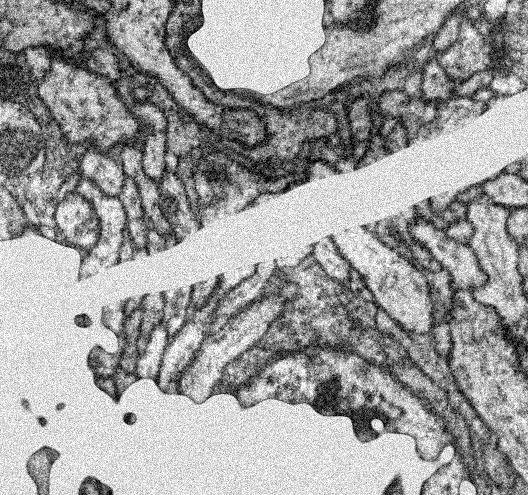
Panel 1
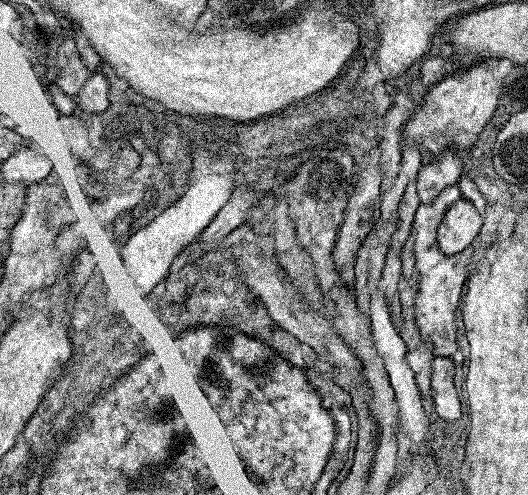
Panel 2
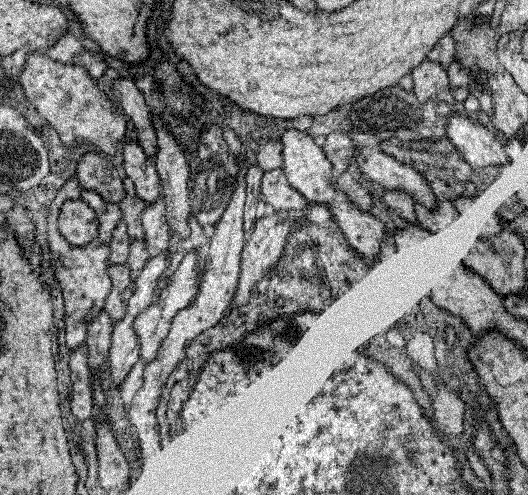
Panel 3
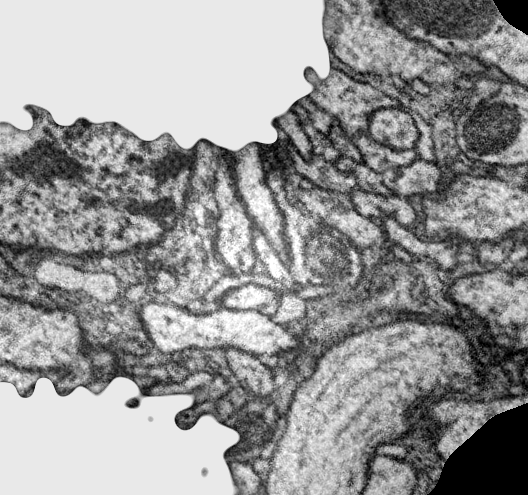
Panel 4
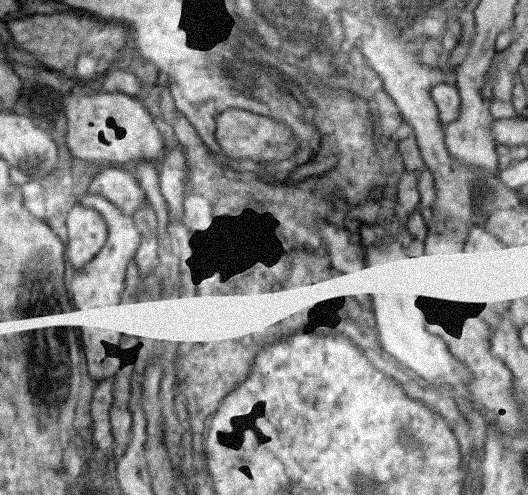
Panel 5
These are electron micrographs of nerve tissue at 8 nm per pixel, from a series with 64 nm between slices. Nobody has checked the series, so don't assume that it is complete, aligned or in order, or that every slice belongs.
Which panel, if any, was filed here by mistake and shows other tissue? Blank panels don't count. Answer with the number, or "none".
none

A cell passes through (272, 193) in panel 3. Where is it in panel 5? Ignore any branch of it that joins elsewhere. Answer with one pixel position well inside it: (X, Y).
(344, 249)

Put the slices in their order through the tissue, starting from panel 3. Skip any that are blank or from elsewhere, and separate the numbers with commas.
3, 4, 2, 1, 5

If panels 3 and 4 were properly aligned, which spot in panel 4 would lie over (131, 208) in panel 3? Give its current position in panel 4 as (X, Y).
(370, 180)

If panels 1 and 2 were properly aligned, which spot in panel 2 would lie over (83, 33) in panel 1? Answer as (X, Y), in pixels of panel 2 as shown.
(450, 43)

